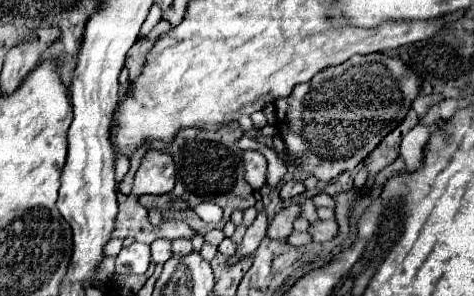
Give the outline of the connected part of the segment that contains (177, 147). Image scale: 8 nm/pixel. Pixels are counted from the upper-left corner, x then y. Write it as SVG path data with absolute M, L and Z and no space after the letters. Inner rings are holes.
M229 122L219 130L201 130L201 128L181 128L173 142L149 142L147 146L157 148L167 152L169 156L173 156L175 166L177 166L177 184L169 194L161 194L155 196L157 200L151 202L151 196L139 196L139 202L145 208L161 208L165 218L179 218L191 224L191 228L195 228L197 232L205 234L211 228L223 228L223 224L229 220L229 216L233 214L233 210L245 210L249 206L255 206L255 198L253 198L253 190L249 188L249 184L243 178L243 160L241 160L241 148L235 146L235 140L239 140L243 136L243 130L239 128L237 122ZM173 200L185 200L189 206L187 210L175 210L173 208ZM201 202L213 202L217 206L223 208L223 220L219 224L205 224L197 214L195 214L195 206Z

